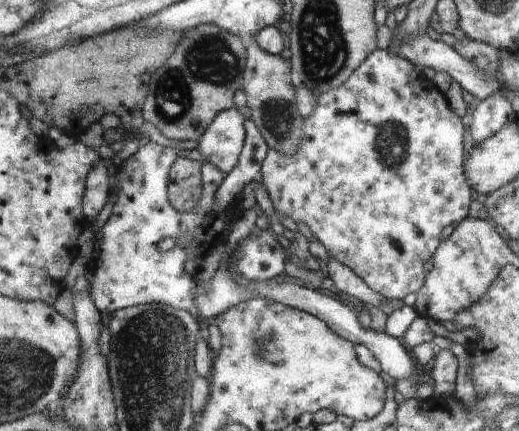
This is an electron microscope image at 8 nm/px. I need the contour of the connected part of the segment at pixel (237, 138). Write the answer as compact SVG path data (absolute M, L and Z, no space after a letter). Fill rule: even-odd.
M236 106L215 116L213 123L197 142L197 149L223 175L237 165L245 141L245 118Z

